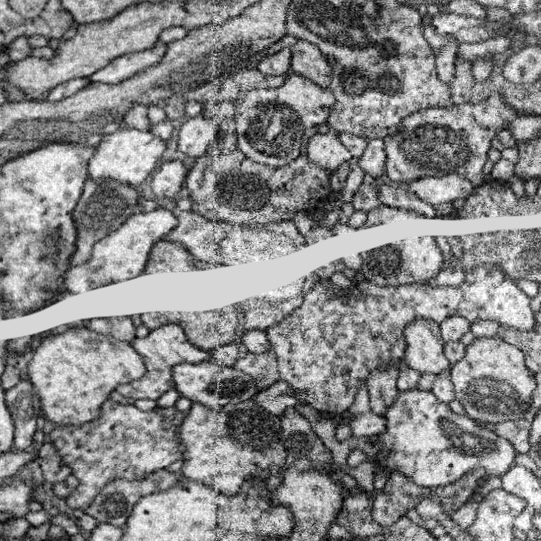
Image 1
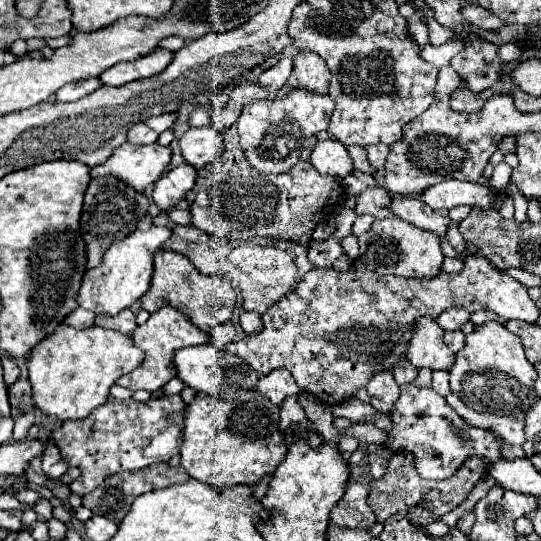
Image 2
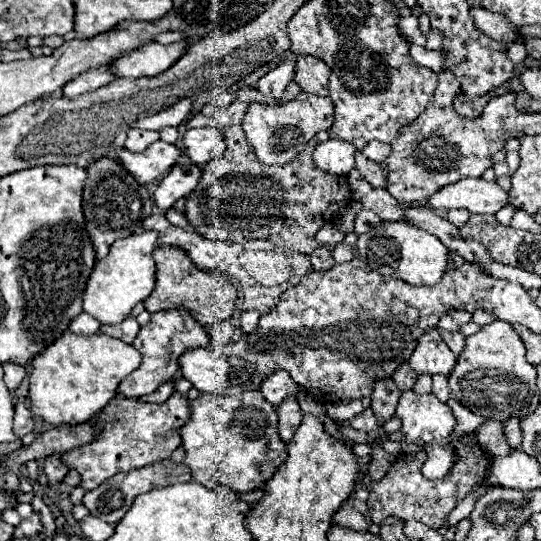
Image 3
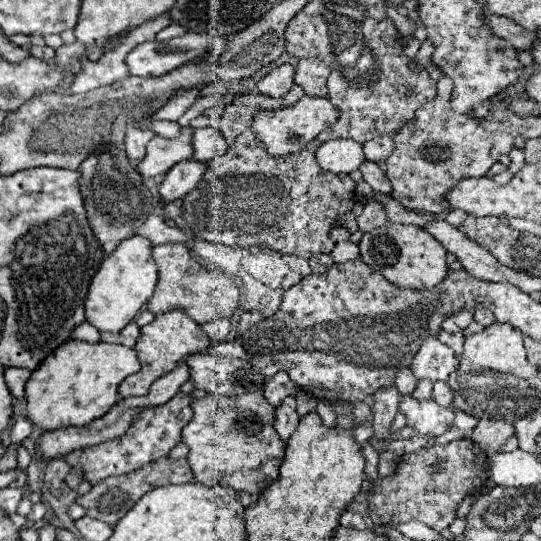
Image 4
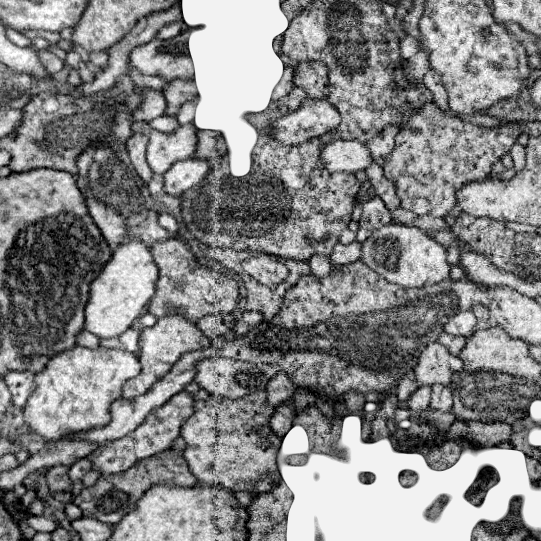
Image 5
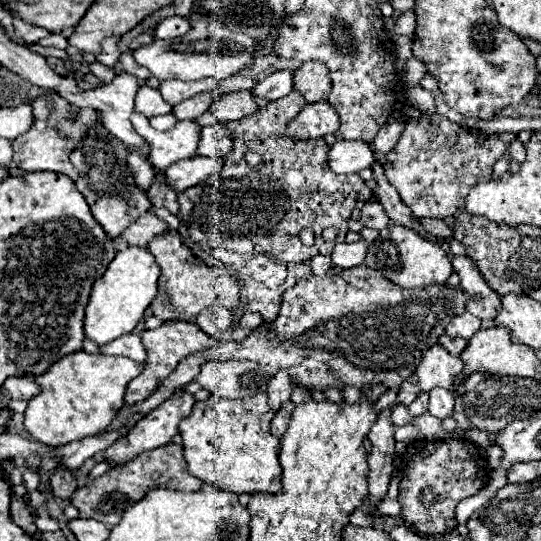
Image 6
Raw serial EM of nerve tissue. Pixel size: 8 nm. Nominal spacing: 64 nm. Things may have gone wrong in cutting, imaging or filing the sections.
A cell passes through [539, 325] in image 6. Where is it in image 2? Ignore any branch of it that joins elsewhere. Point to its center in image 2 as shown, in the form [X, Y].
[335, 332]

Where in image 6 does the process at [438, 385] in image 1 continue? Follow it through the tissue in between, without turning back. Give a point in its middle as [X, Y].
[441, 401]

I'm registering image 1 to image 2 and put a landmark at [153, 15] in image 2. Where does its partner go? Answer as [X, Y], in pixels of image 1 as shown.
[151, 4]

